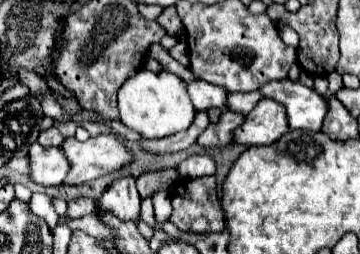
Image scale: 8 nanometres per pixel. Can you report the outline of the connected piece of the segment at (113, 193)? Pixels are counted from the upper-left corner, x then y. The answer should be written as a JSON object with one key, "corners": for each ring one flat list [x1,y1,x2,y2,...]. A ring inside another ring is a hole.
{"corners":[[135,176,115,178,103,196,97,200,97,210,113,212,121,220,139,220,141,196,135,188]]}

